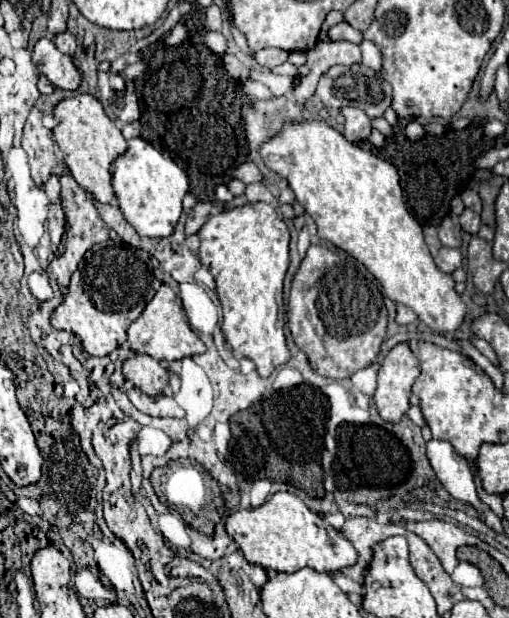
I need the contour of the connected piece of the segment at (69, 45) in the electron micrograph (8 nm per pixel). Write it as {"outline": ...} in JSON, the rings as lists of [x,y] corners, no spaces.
{"outline":[[[69,31],[57,33],[55,39],[53,39],[53,43],[57,45],[59,51],[63,51],[63,53],[67,53],[67,55],[73,55],[73,53],[75,53],[75,37],[73,37],[73,33],[69,33]]]}

